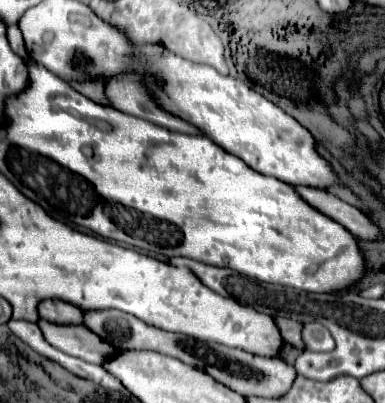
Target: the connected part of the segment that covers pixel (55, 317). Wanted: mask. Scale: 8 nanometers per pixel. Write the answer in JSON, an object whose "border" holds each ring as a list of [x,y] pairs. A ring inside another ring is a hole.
{"border":[[[44,299],[38,305],[38,313],[42,319],[52,323],[64,323],[64,325],[84,325],[84,311],[72,303],[64,303],[60,299]]]}

